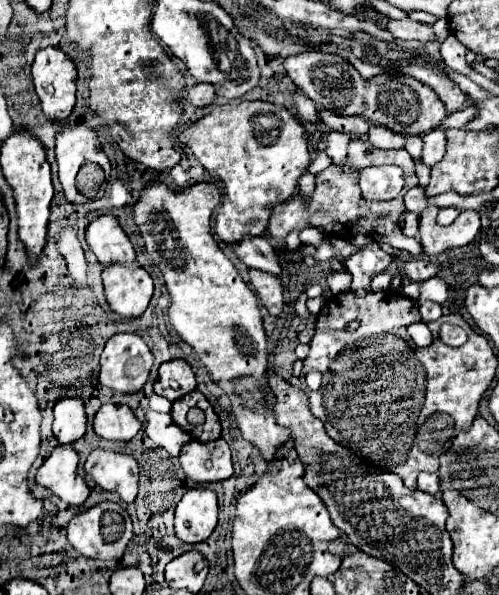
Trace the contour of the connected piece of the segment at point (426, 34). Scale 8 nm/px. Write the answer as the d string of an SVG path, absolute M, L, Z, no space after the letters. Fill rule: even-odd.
M404 19L404 21L390 21L386 27L394 37L398 39L418 39L418 41L430 41L434 39L434 31L430 25L424 23L416 23L412 19Z

